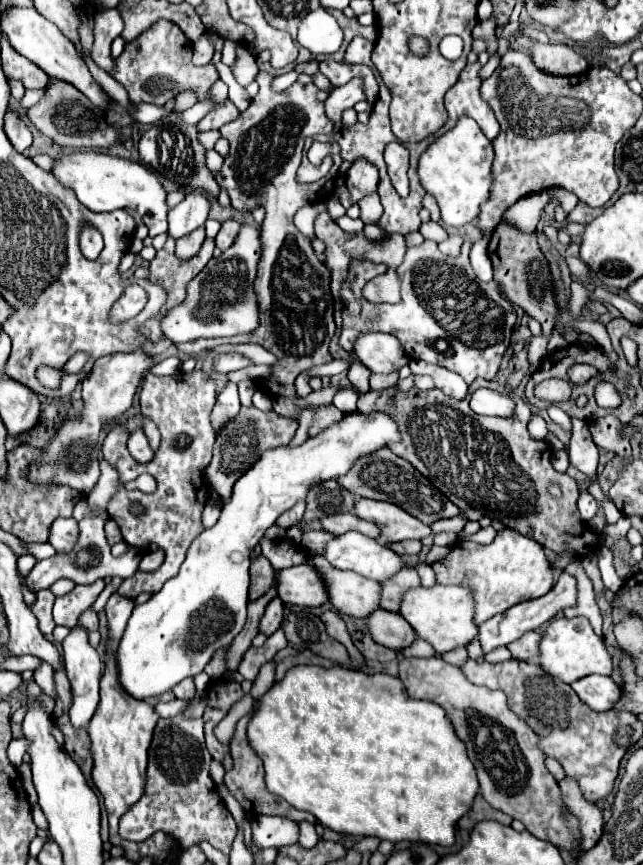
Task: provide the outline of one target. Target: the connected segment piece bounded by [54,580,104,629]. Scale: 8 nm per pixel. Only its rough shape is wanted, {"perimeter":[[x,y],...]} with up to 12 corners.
{"perimeter":[[104,582],[76,586],[56,598],[54,622],[73,628],[86,602],[94,602]]}

